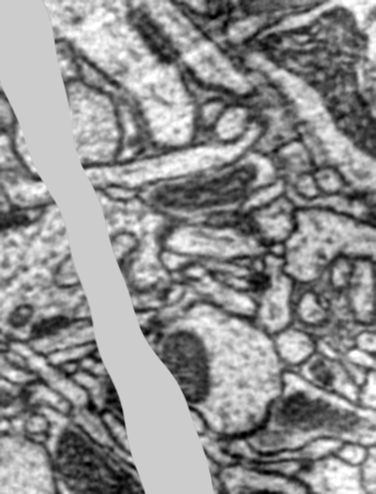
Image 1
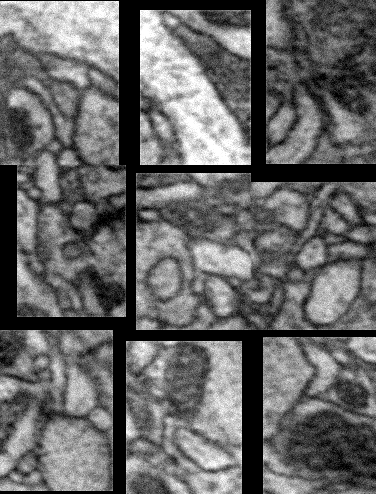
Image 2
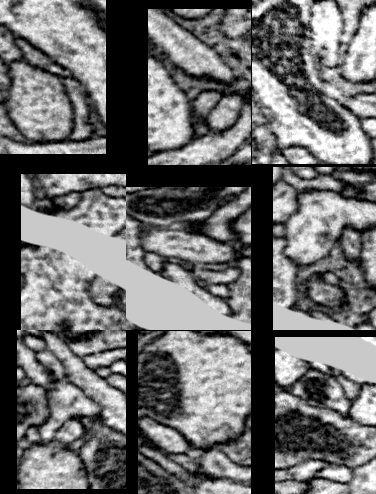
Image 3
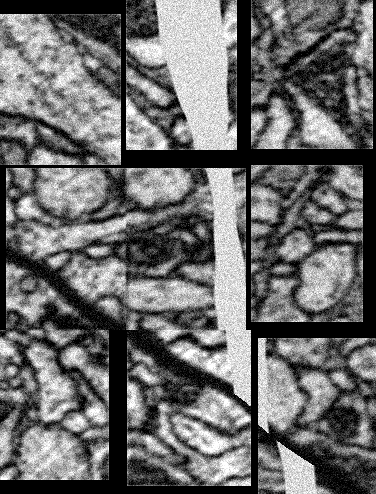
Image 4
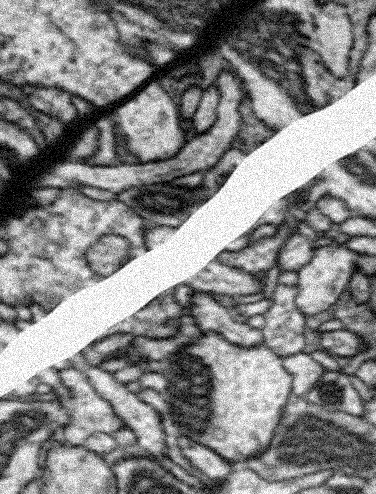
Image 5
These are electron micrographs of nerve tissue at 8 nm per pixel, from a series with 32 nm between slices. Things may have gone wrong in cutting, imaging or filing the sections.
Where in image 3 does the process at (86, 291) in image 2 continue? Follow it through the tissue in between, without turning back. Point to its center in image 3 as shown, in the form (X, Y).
(117, 413)

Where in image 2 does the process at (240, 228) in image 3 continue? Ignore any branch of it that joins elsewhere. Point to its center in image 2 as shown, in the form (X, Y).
(314, 253)

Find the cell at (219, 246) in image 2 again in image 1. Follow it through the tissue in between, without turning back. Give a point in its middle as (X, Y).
(217, 243)

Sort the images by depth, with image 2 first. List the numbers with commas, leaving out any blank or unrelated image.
2, 4, 5, 3, 1

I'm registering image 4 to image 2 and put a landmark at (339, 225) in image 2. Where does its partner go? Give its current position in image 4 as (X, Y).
(322, 214)

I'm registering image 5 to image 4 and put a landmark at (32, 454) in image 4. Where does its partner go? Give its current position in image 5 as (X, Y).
(58, 468)

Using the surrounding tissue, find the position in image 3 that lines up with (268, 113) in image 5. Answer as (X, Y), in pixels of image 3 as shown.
(269, 102)

